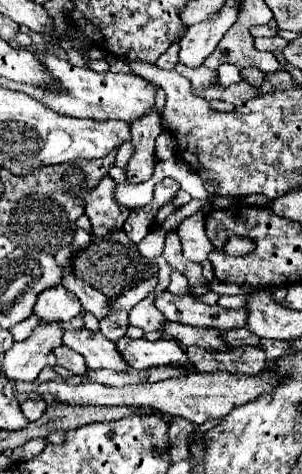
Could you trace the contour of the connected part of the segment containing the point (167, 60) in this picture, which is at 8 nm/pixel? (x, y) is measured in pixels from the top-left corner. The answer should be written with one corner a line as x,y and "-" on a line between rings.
174,40
172,48
168,48
168,52
164,52
154,64
162,70
172,70
178,64
178,50
180,50
180,40

